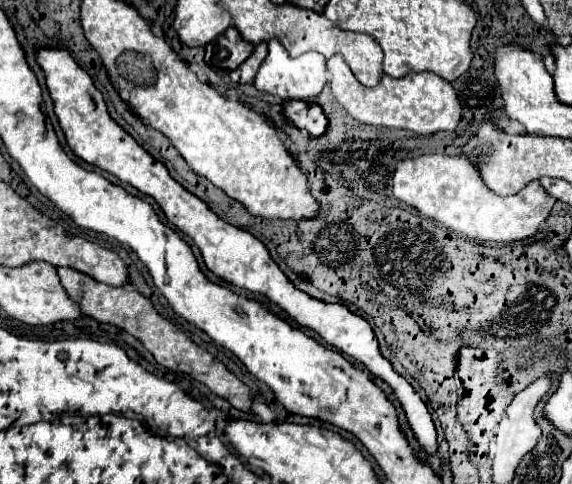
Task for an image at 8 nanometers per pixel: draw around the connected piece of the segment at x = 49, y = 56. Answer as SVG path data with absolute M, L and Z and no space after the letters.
M60 47L36 49L36 63L44 71L46 87L48 87L52 101L54 101L54 113L58 117L62 131L64 131L66 143L76 157L80 157L82 161L86 161L90 165L100 167L102 171L116 175L120 181L130 183L132 187L136 187L144 195L154 197L154 201L164 211L166 219L172 225L176 225L180 231L184 231L188 237L192 237L196 247L202 251L206 267L214 275L218 275L226 283L232 283L240 289L266 295L270 301L280 305L290 317L294 317L300 325L314 329L324 341L328 341L338 351L342 351L342 353L354 357L356 361L360 361L362 365L366 365L376 377L384 379L394 389L396 397L400 399L400 403L406 411L408 423L410 423L418 443L422 445L422 449L428 455L436 451L436 429L434 429L434 421L432 421L424 401L412 389L412 385L394 371L392 363L382 357L382 353L378 349L378 341L374 337L374 331L366 319L348 311L346 305L322 303L322 301L312 299L310 295L302 293L300 289L296 289L284 277L280 267L272 261L268 249L254 235L250 235L248 231L244 231L240 227L226 223L214 211L210 211L202 199L188 193L180 183L176 183L170 177L170 173L166 171L166 167L160 161L154 161L152 155L148 151L144 151L110 117L106 101L104 101L102 93L94 87L92 77L72 59L72 55L66 49L60 49Z

